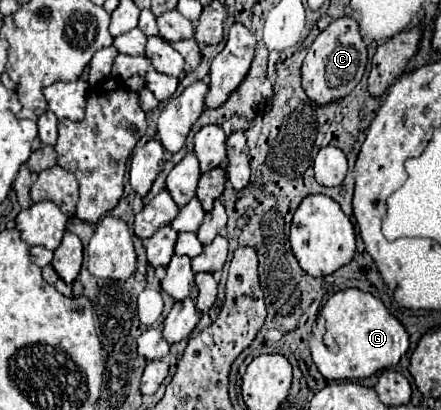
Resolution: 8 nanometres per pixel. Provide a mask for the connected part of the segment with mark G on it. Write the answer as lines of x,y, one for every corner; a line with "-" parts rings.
358,288
336,292
320,310
320,326
310,336
314,364
326,380
360,380
384,368
396,366
408,352
408,334
404,326
386,310
380,298

